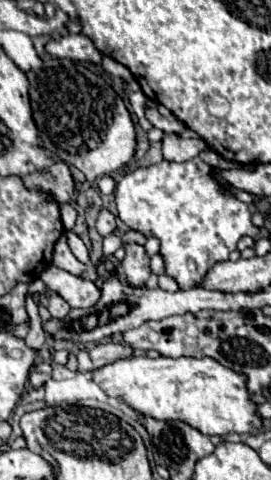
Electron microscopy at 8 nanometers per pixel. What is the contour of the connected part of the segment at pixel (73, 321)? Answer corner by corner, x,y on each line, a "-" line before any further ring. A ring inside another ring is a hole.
110,271
110,277
102,285
100,301
90,309
70,309
64,319
50,319
44,325
48,335
56,335
60,339
70,339
78,343
100,341
114,333
124,333
128,329
140,327
150,319
164,319
170,315
186,315
196,313
198,309
218,309
218,311
236,311
246,307
246,293
224,293
224,291
206,291
202,287
192,287
188,291
162,291
162,289
132,289
118,281
116,271

